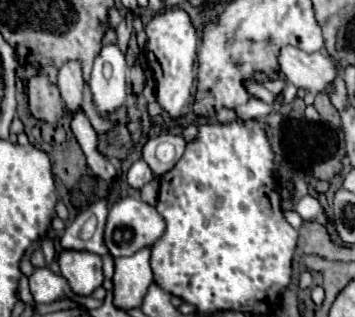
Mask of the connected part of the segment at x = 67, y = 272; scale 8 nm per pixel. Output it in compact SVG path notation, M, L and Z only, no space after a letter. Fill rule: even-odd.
M64 250L58 256L58 264L62 276L68 280L70 290L76 296L90 296L104 282L102 260L98 254Z

